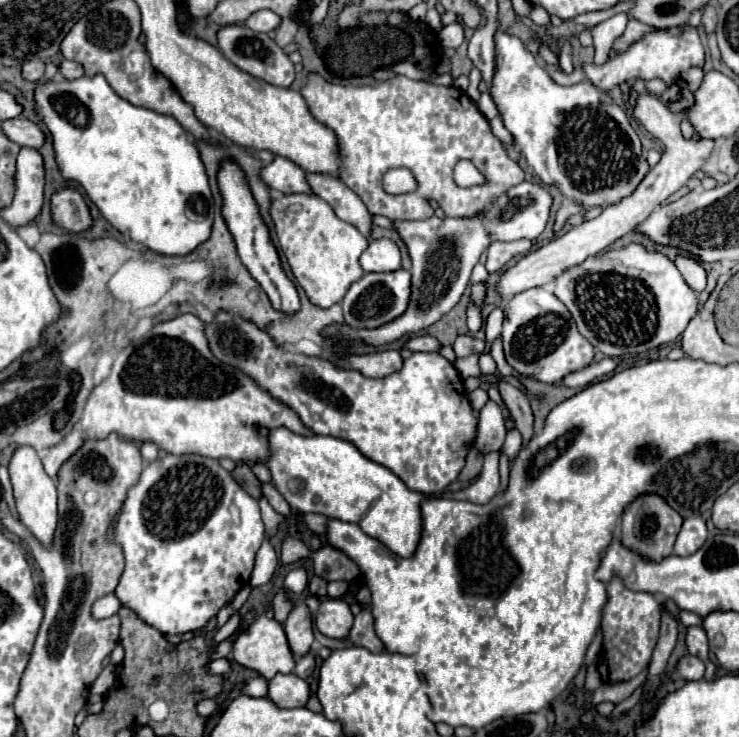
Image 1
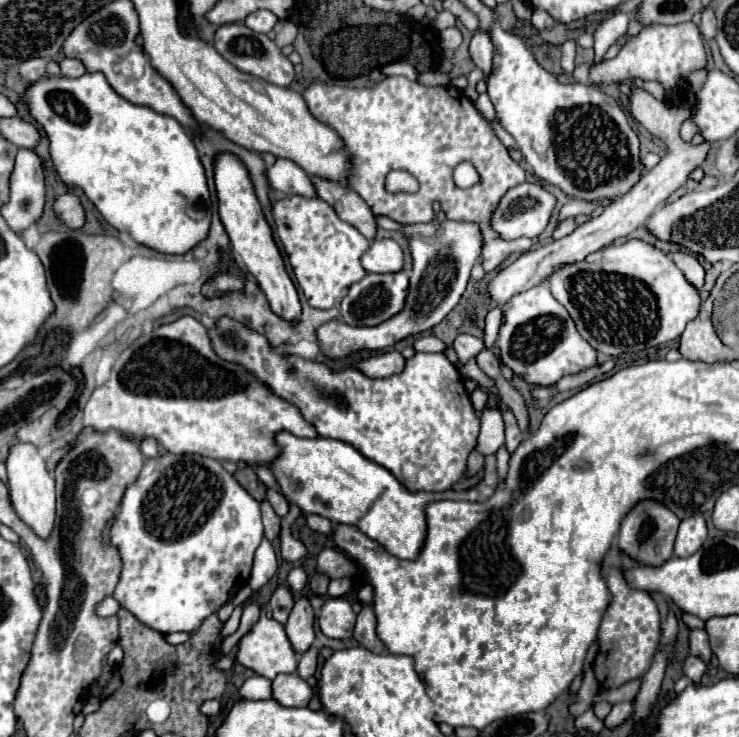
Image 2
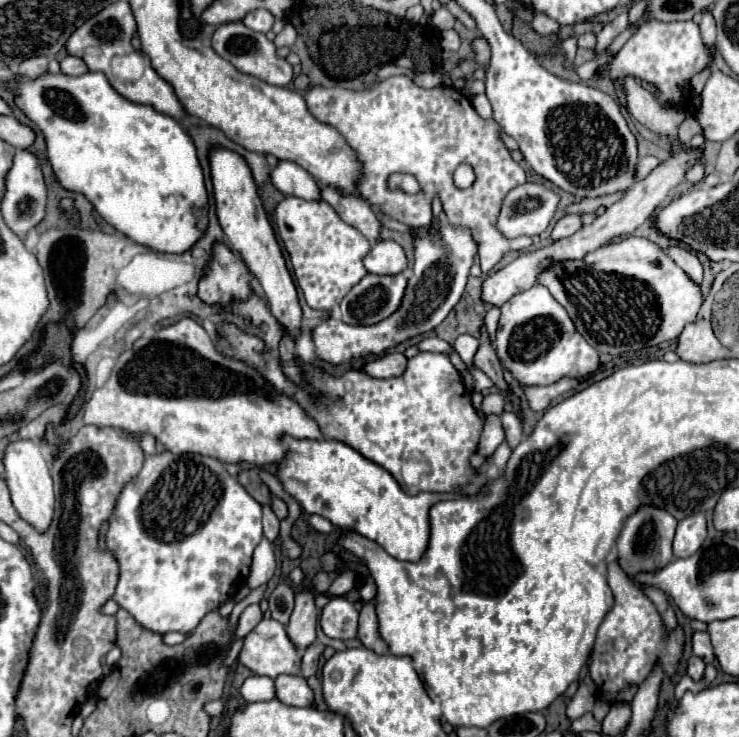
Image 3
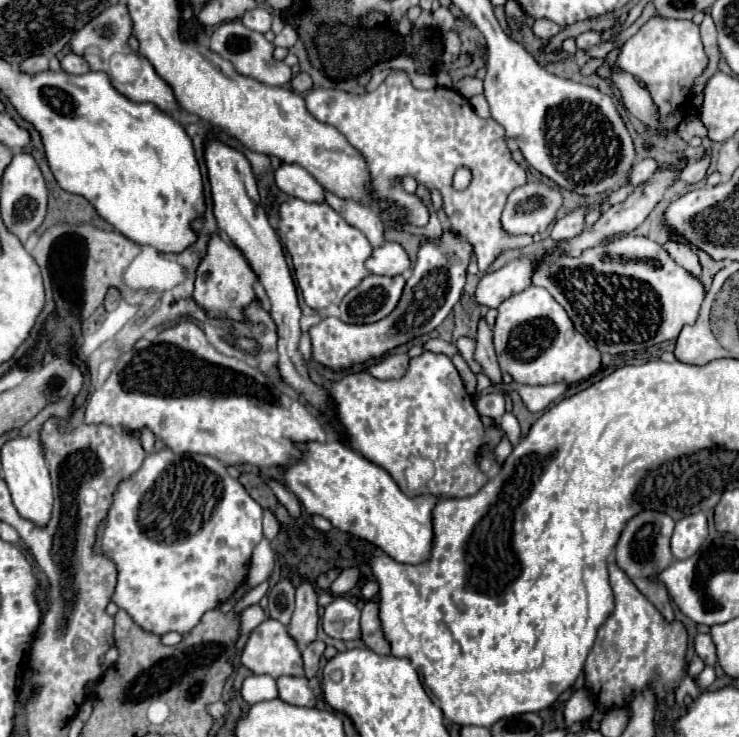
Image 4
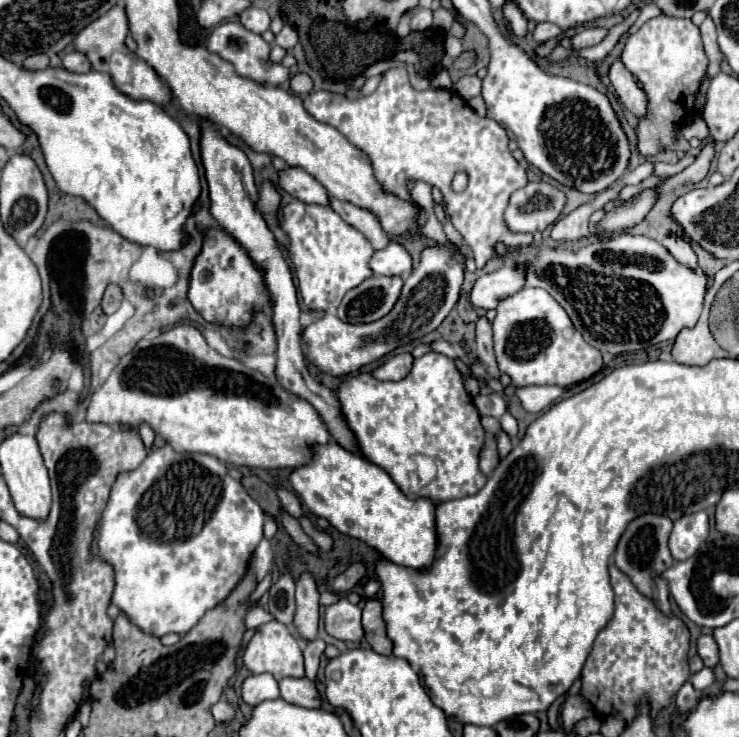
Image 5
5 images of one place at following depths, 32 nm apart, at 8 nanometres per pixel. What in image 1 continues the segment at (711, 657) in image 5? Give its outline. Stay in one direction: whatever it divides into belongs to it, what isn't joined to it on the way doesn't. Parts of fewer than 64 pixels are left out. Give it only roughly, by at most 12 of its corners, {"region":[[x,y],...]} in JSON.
{"region":[[700,626],[688,628],[686,644],[692,656],[708,662],[708,638]]}

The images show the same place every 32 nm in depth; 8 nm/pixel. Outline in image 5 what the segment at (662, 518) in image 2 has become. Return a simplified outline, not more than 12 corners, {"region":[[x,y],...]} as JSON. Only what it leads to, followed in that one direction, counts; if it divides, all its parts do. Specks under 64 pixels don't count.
{"region":[[672,520],[628,524],[614,560],[634,586],[670,614]]}

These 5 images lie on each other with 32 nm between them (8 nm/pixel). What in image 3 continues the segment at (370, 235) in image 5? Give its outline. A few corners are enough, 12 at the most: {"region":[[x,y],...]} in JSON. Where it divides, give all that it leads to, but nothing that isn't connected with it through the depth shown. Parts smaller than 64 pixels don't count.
{"region":[[322,188],[322,198],[346,224],[380,242],[380,216],[366,200]]}

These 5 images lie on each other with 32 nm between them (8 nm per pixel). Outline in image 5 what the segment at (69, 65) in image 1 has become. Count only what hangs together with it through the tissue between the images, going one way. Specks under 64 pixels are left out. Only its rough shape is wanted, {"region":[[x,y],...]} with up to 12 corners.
{"region":[[68,52],[62,66],[70,72],[90,72],[90,60],[82,52]]}

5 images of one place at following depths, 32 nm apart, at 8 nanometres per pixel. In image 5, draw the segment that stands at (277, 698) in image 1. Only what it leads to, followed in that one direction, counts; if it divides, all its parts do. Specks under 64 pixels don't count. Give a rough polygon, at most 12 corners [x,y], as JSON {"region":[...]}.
{"region":[[282,678],[280,696],[302,708],[320,708],[308,678]]}

